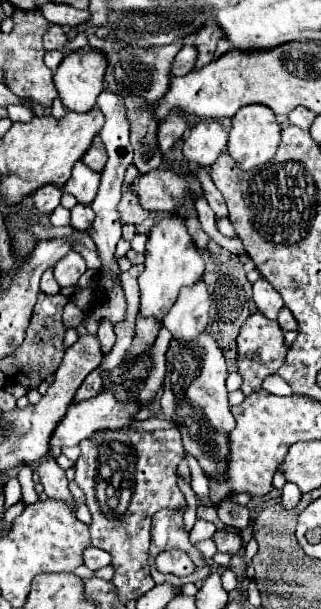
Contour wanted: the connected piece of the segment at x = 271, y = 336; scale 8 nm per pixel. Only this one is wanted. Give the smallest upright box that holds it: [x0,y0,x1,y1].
[236,313,288,397]

